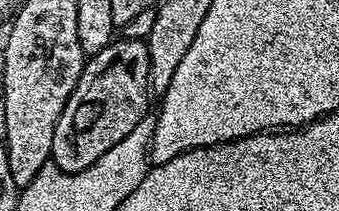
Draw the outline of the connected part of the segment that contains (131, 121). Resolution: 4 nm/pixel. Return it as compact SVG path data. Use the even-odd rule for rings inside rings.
M114 38L97 55L88 56L85 67L81 71L79 81L67 97L67 105L63 105L63 113L59 113L59 121L55 125L53 138L53 154L51 161L59 169L67 173L79 173L111 145L119 145L143 117L150 114L151 76L149 73L149 44L143 39Z

